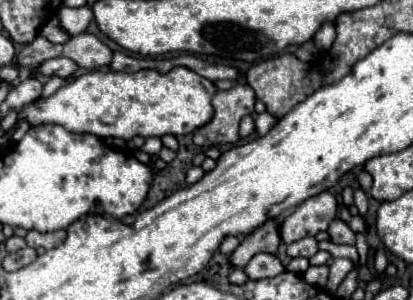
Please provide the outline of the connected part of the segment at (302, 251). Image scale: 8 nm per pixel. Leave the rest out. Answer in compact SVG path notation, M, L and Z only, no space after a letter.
M303 237L303 239L299 239L299 241L295 241L295 243L291 243L287 247L287 255L289 257L307 257L309 259L317 251L319 249L317 249L317 239L315 237Z

